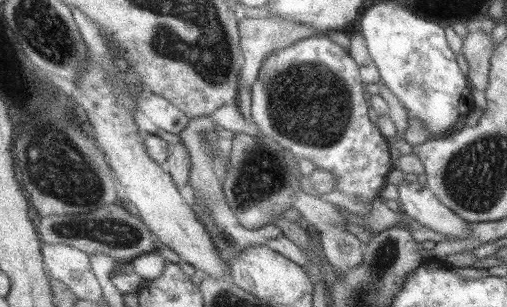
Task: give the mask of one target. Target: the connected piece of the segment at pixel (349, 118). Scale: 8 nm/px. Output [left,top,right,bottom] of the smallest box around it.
[251,34,393,204]

